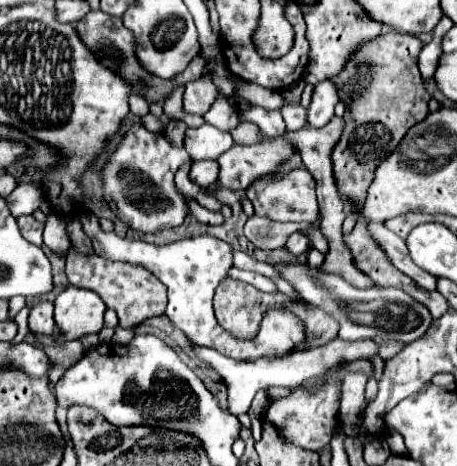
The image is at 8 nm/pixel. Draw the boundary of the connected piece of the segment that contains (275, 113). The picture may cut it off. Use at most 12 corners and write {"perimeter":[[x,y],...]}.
{"perimeter":[[251,106],[241,120],[255,122],[263,134],[281,136],[279,110]]}

